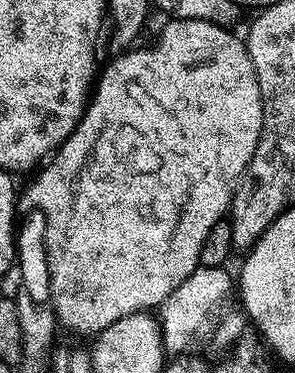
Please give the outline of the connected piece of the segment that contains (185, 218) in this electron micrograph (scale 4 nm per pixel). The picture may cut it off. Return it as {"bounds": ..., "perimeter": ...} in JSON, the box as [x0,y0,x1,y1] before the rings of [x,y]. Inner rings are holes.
{"bounds":[22,18,262,336],"perimeter":[[[173,18],[165,22],[153,46],[137,45],[117,53],[116,59],[105,70],[103,67],[99,71],[88,107],[84,109],[75,132],[51,155],[50,161],[43,167],[45,170],[29,184],[28,191],[25,194],[23,191],[22,194],[23,205],[25,202],[28,205],[26,207],[45,214],[50,307],[56,314],[57,323],[76,334],[95,336],[126,316],[158,308],[166,296],[170,296],[170,292],[174,292],[174,288],[186,280],[186,276],[196,271],[200,265],[202,240],[206,240],[206,232],[210,232],[210,228],[214,228],[214,224],[218,224],[229,213],[232,193],[236,191],[236,185],[246,172],[254,156],[254,148],[258,148],[258,140],[262,136],[262,92],[247,45],[241,39],[239,42],[231,34],[231,29],[206,19]]]}

